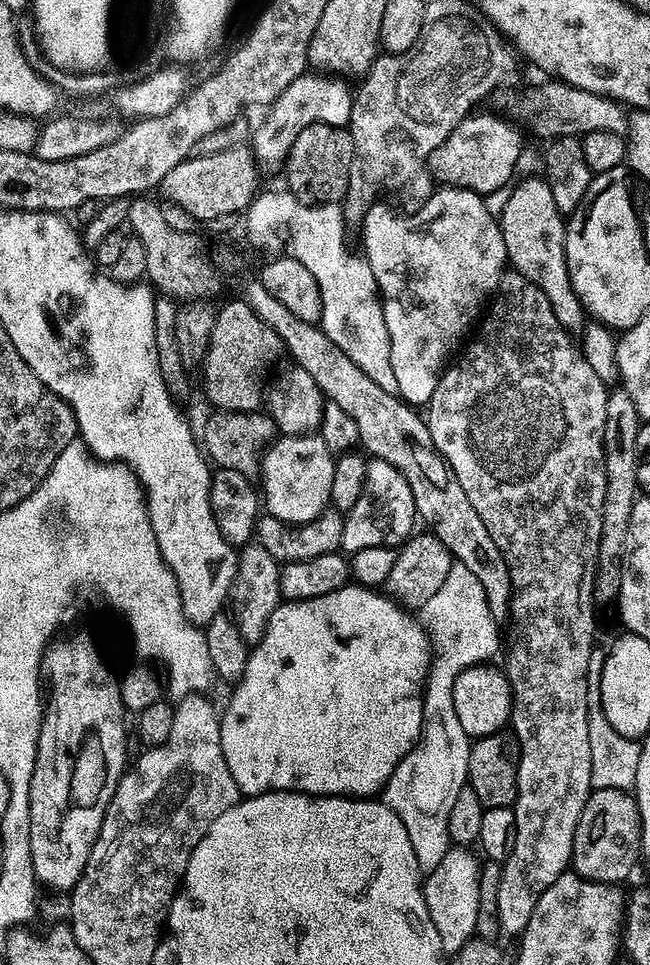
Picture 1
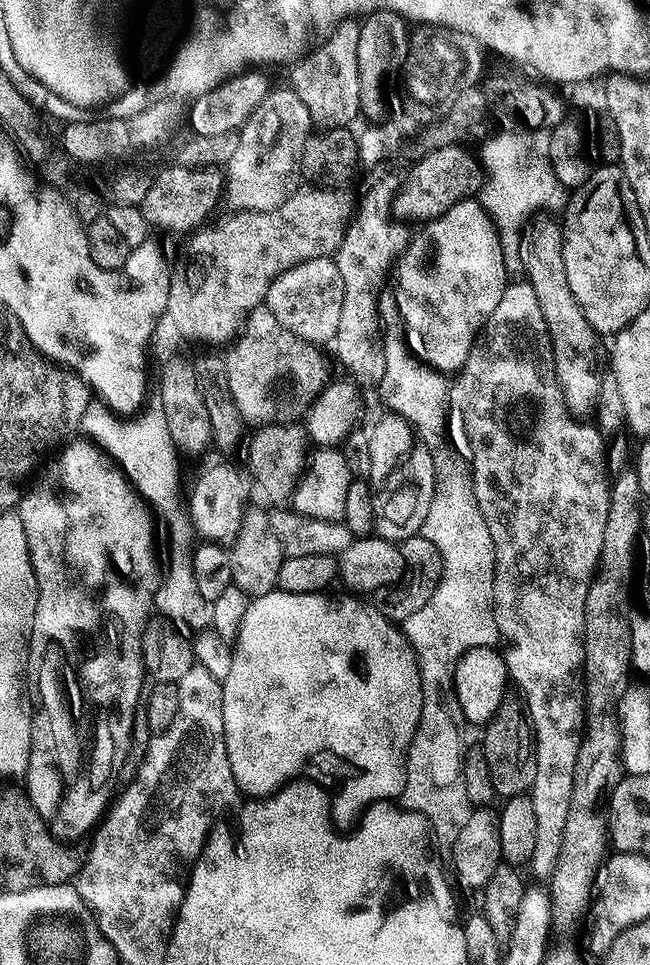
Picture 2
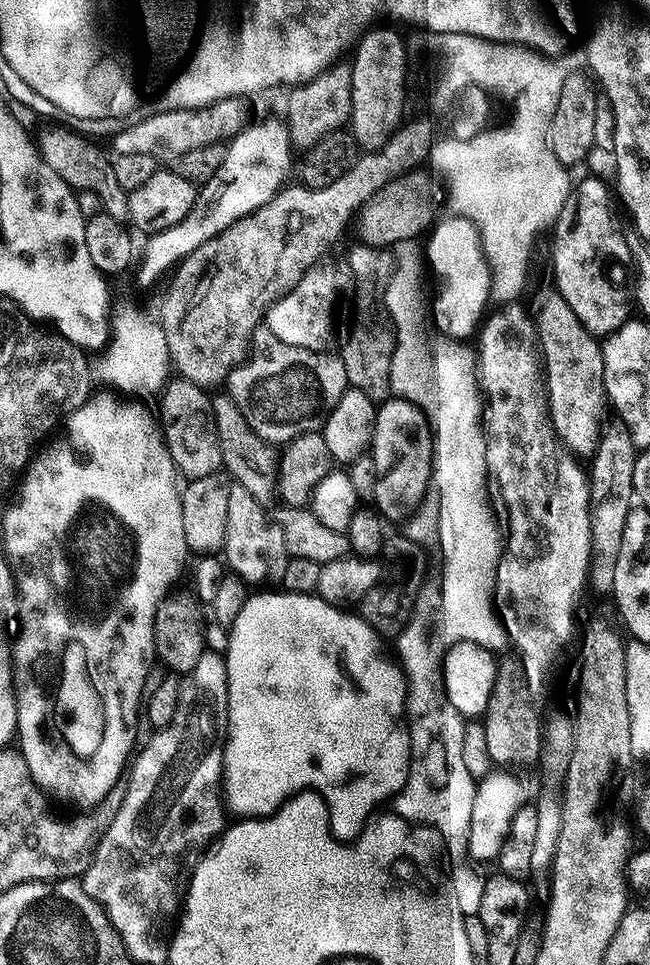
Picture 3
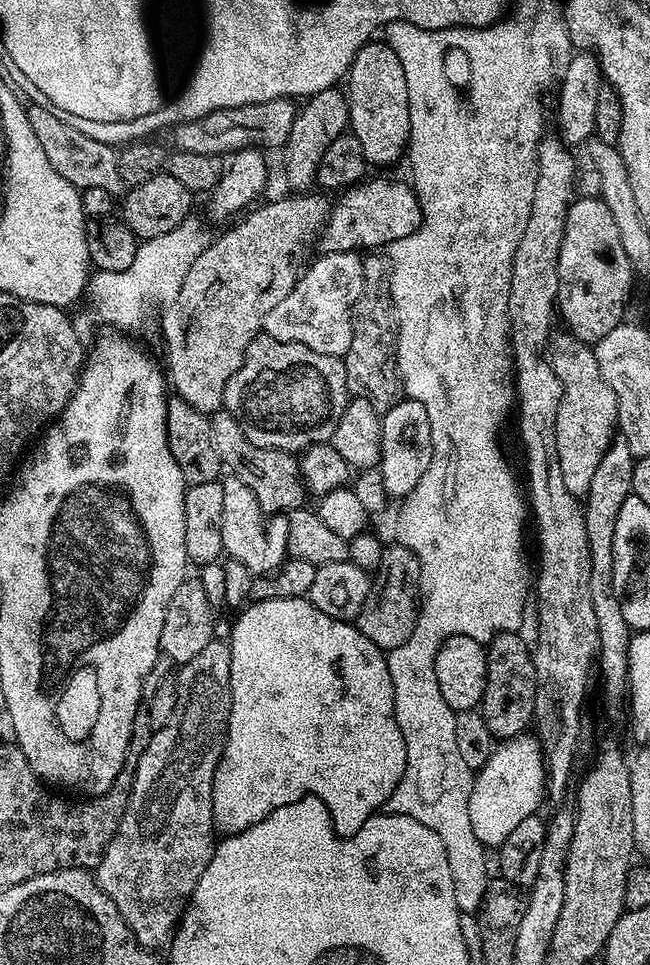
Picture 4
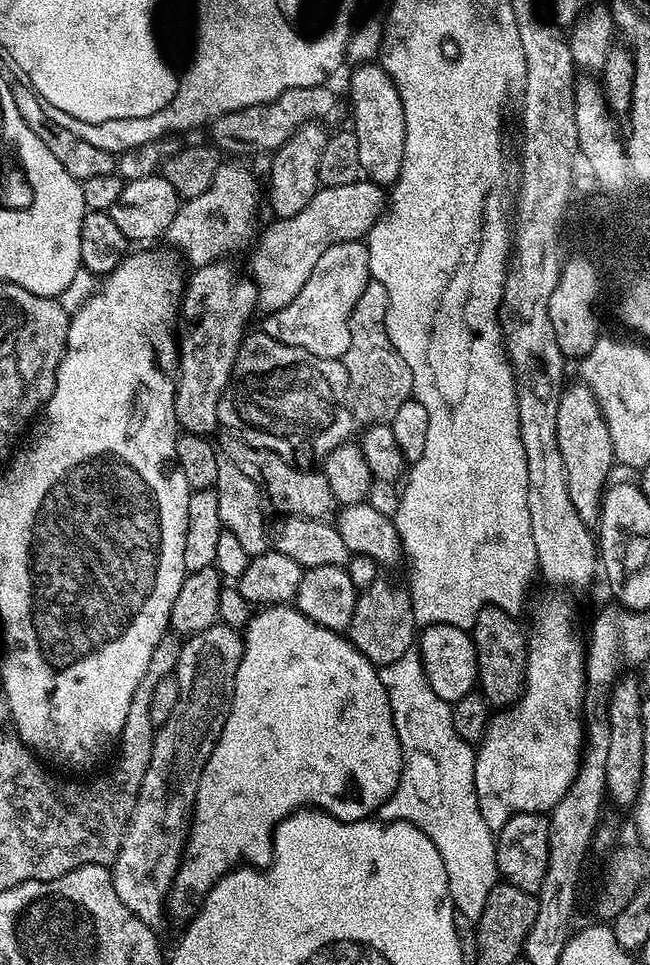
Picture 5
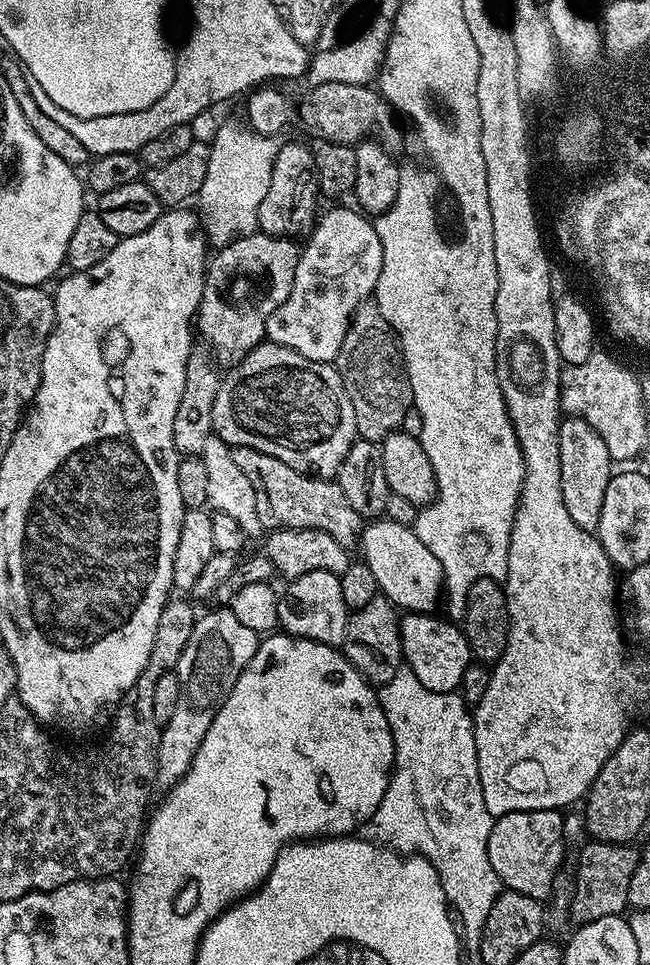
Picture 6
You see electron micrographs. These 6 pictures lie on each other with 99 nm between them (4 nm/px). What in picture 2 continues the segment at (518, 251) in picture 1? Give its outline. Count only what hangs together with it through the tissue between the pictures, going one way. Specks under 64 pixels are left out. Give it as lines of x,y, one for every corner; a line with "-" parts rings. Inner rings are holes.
537,215
523,227
520,248
522,276
534,290
538,306
542,306
542,318
546,318
552,338
552,368
556,371
564,401
574,414
584,414
580,412
593,407
600,389
601,373
596,372
598,333
592,329
590,322
586,322
586,314
582,314
582,306
578,306
570,290
570,282
566,282
566,262
562,262
564,234
561,225
557,221
555,224
548,216
551,215

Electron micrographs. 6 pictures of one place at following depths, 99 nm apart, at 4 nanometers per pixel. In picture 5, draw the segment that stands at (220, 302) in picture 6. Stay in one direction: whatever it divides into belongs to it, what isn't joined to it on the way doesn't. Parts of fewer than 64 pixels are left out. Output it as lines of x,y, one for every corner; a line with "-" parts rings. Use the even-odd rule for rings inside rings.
367,178
350,182
350,186
323,186
316,189
314,198
306,202
306,210
298,214
273,219
272,225
260,236
252,257
248,260
250,279
256,285
258,304
265,313
285,308
306,286
310,270
318,266
318,258
330,246
351,240
363,241
369,230
386,211
386,192
379,184

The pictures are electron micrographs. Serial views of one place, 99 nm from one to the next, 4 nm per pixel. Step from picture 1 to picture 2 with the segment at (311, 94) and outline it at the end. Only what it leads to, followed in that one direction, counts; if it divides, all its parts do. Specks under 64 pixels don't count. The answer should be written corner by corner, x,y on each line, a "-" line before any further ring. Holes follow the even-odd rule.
273,87
268,97
256,107
254,114
250,114
247,122
238,129
240,134
238,146
226,165
226,204
229,204
229,209
241,212
265,212
282,206
282,202
293,187
292,175
295,177
298,172
300,146
308,139
313,128
310,110
306,110
302,98
298,98
298,94
292,91
291,87

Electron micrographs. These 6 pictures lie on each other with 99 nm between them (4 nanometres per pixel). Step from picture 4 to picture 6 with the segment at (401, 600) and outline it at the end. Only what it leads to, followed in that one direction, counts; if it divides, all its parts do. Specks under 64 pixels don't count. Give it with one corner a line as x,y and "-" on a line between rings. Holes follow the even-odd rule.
377,595
373,600
353,611
348,617
346,638
342,645
344,657
364,675
373,686
390,682
404,664
404,651
400,637
401,613
386,597

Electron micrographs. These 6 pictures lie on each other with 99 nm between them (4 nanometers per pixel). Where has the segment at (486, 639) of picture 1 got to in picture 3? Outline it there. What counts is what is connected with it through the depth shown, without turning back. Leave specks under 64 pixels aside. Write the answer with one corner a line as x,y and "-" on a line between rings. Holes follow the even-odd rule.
404,260
401,264
397,263
392,269
392,277
386,286
386,294
384,295
388,307
388,319
392,321
394,335
396,338
396,346
392,349
392,361
390,362
390,378
388,379
388,386
393,397
401,400
408,400
411,404
416,405
425,417
432,418
432,415
437,412
438,415
444,416
444,424
440,420
432,420
430,424
430,431
432,433
432,479
428,486
428,493
424,495
424,502
416,509
414,513
414,520
417,520
420,525
412,524
406,528
406,535
415,541
428,540
432,536
432,532
436,532
436,544
440,547
440,588
436,588
432,592
432,597
429,598
428,604
424,602
417,603
414,609
414,615
407,624
404,625
402,631
395,637
396,648
400,651
398,655
398,663
404,670
404,679
408,682
408,702
406,705
406,727
408,730
408,737
412,743
412,761
410,762
410,770
408,771
408,781
406,786
394,798
394,811
397,816
406,818
418,824
427,824
436,829
440,833
440,839
443,847
446,849
446,856
452,859
452,873
449,871
446,876
447,883
450,885
450,899
456,908
463,916
479,916
480,907
482,906
482,890
484,889
485,877
479,876
474,869
464,864
466,854
469,855
470,849
468,846
468,835
470,834
470,810
474,810
474,794
476,793
477,781
472,779
470,774
466,772
465,762
462,759
462,738
466,725
465,717
458,714
458,710
454,710
454,706
450,706
450,698
446,694
446,686
444,685
444,659
450,650
450,646
454,646
458,642
466,642
467,640
479,641
480,636
500,636
505,635
506,628
500,625
500,620
496,617
496,612
492,609
494,605
495,574
498,570
498,564
502,551
502,532
499,528
496,529
496,524
492,521
492,514
488,510
488,502
484,498
484,488
486,489
488,481
488,470
486,468
486,460
484,458
484,431
482,429
482,400
478,393
478,385
476,377
471,371
468,372
456,360
448,360
443,364
438,357
432,353
432,348
428,345
428,328
426,323
426,304
420,301
420,272
411,264
410,261

